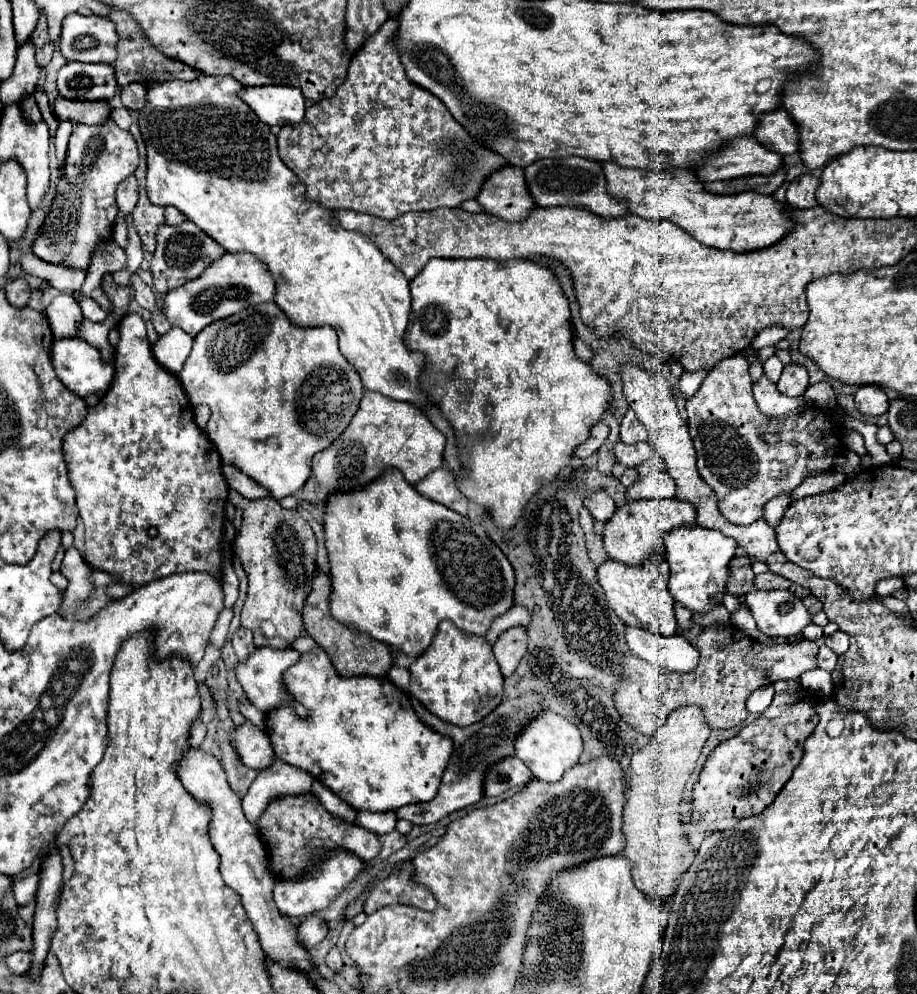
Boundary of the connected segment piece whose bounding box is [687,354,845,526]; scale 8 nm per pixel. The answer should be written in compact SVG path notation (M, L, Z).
M737 354L729 356L729 360L721 360L721 364L717 364L717 368L713 368L713 372L709 372L709 376L701 382L701 388L687 400L687 428L697 450L697 470L713 488L721 514L731 524L739 526L749 526L753 520L761 520L765 504L779 494L791 494L805 476L831 470L835 456L845 450L843 428L833 420L829 410L805 404L797 416L769 420L769 416L761 416L761 410L751 394L751 384L749 364L741 354Z

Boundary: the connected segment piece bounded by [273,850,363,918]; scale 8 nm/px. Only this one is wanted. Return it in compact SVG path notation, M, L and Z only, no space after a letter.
M343 850L329 852L325 860L313 866L309 876L305 876L303 880L277 880L273 890L273 900L283 916L289 916L289 918L311 916L313 912L327 908L337 898L337 894L341 894L343 888L347 888L347 884L357 878L361 868L363 868L363 862L355 854L351 856L351 852L343 852Z

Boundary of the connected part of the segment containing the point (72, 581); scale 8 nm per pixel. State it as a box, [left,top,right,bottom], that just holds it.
[61,546,117,606]

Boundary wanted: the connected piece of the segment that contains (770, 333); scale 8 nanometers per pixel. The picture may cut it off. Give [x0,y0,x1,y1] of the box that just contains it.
[751,324,789,350]

